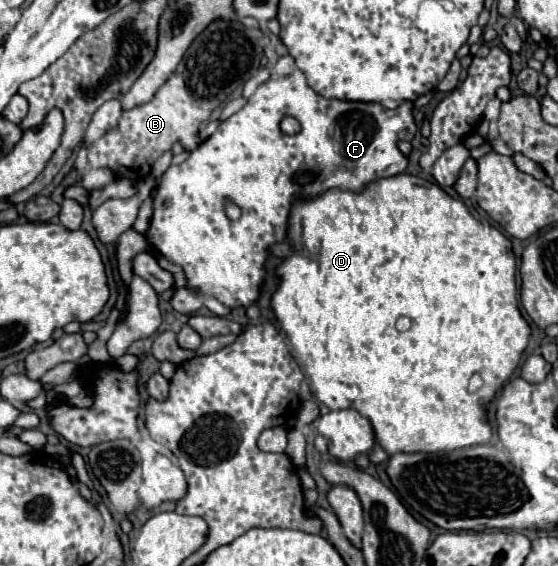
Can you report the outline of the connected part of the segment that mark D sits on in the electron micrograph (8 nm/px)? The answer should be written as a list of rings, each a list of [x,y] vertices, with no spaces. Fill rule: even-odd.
[[[396,174],[368,182],[362,192],[328,190],[316,198],[296,200],[288,216],[288,240],[292,244],[292,252],[282,260],[282,264],[276,266],[280,284],[272,294],[270,306],[280,328],[292,342],[296,358],[306,368],[316,400],[330,410],[342,410],[346,404],[360,410],[372,422],[376,442],[390,456],[398,452],[436,452],[488,444],[492,430],[486,422],[486,408],[516,370],[530,336],[530,326],[522,318],[516,304],[516,260],[512,254],[512,242],[500,230],[490,226],[476,210],[468,210],[462,200],[454,200],[438,184],[426,182],[412,174]],[[476,372],[480,376],[474,376],[474,386],[468,386],[468,380]]]

